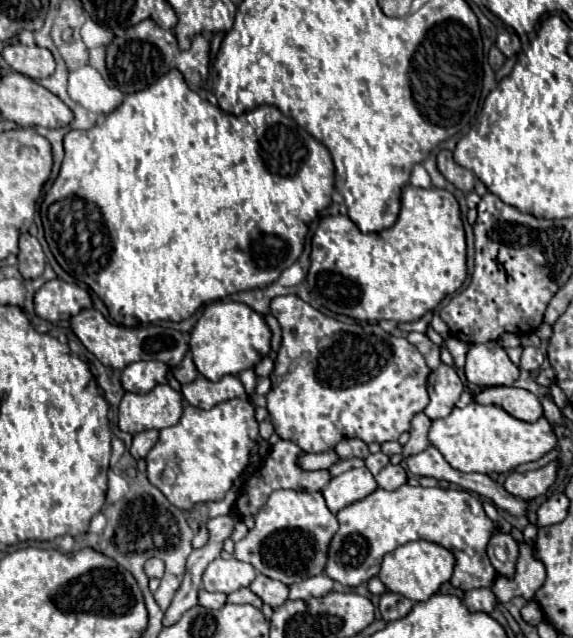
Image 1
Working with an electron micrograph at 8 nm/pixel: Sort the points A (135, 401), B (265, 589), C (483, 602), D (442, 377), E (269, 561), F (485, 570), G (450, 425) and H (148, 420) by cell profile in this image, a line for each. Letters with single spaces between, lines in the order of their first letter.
A H
B
C
D
E
F
G

